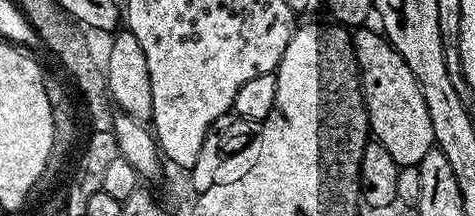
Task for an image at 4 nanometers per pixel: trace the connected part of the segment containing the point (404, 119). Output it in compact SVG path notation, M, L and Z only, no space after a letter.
M369 26L356 29L351 39L372 139L379 141L401 167L420 165L421 159L434 151L435 145L427 102L423 102L423 94L419 90L419 82L415 82L415 74L411 74L411 66L403 62L380 31L372 32Z

